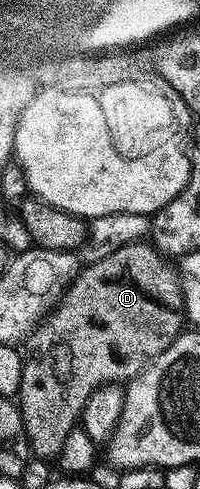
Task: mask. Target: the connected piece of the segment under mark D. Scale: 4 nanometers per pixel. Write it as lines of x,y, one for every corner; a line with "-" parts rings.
131,242
112,250
110,254
104,258
100,258
95,264
87,264
81,270
82,273
71,282
66,288
66,293
62,297
57,297
58,305
54,309
51,307
45,313
46,321
39,323
25,337
24,345
26,344
26,352
21,353
22,358
22,373
20,374
20,382
18,383
18,390
16,393
16,405
19,414
22,416
22,431
24,433
24,440
30,443
30,448
35,457
38,458
54,458
59,455
61,448
65,445
65,440
68,438
71,431
76,428
79,423
84,406
88,402
88,398
97,391
98,388
105,388
107,386
122,386
134,379
151,360
156,359
158,355
175,340
184,328
184,316
182,303
182,285
176,282
176,272
173,267
170,268
167,261
164,259
161,252
157,248
151,246
149,243
137,244
138,242

